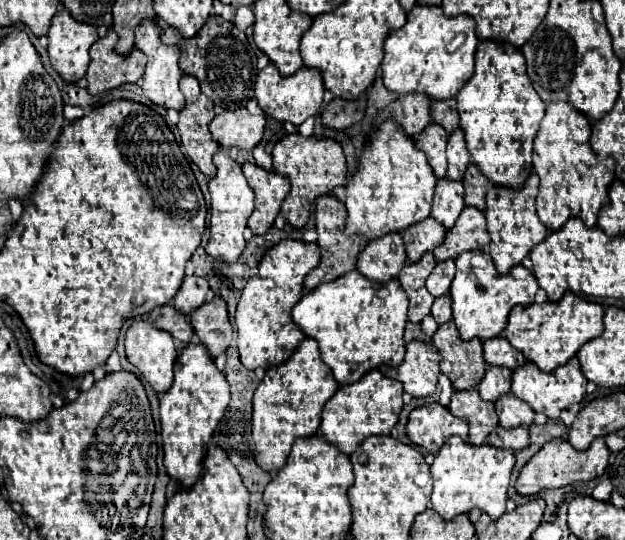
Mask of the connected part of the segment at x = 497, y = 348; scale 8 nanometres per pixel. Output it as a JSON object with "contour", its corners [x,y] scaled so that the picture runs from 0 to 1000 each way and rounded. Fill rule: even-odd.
{"contour":[[[794,624],[794,631],[774,631],[774,669],[784,680],[810,680],[816,687],[842,672],[838,657],[803,624]]]}

